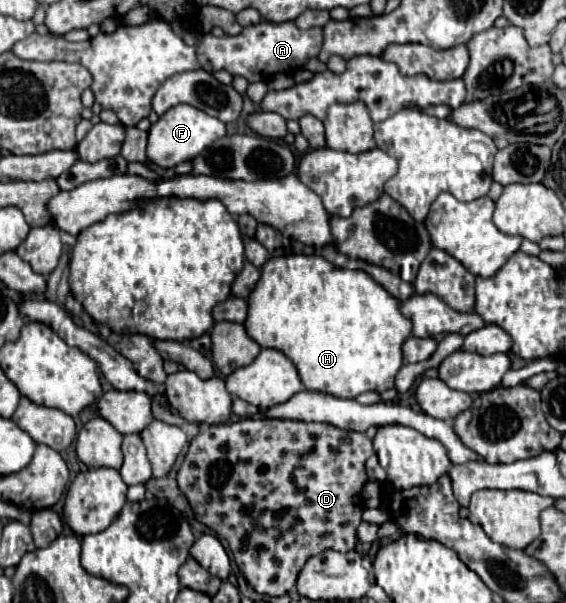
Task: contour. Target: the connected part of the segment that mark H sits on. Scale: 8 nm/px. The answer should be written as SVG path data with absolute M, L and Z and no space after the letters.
M284 255L270 257L260 269L260 283L248 297L246 333L260 347L282 351L298 369L308 391L322 391L342 399L354 399L360 393L382 393L394 387L394 377L402 367L402 343L410 337L410 321L400 313L400 301L394 299L364 271L340 269L320 255Z

